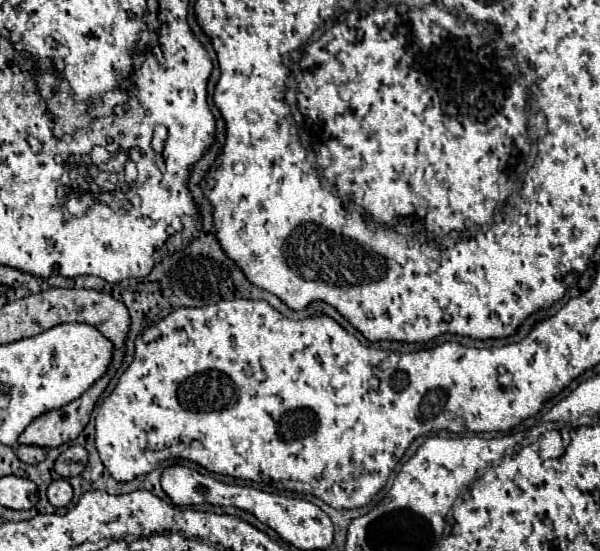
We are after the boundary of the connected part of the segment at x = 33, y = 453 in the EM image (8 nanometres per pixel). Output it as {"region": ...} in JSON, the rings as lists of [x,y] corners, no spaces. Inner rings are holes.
{"region":[[[18,446],[16,456],[26,464],[40,464],[46,458],[46,452],[38,446]]]}

